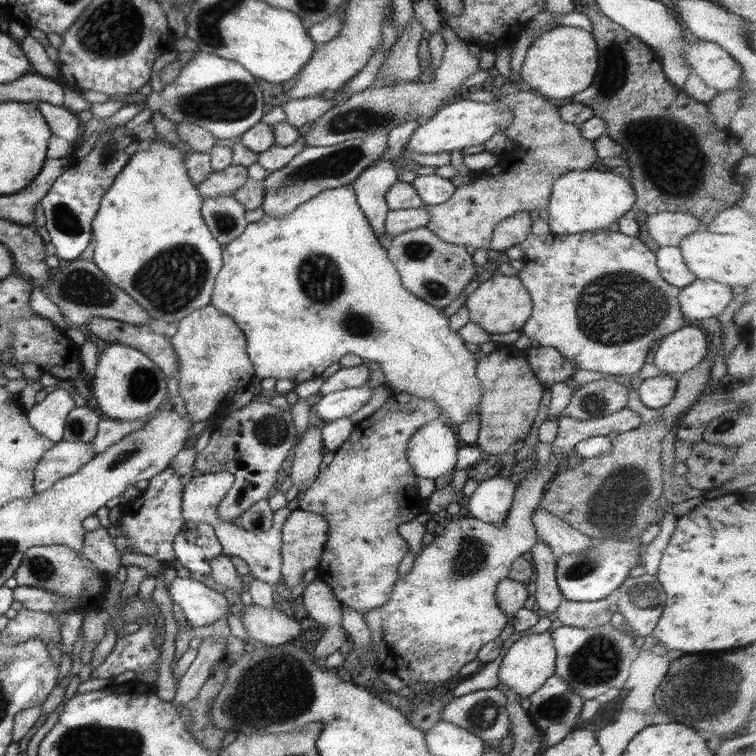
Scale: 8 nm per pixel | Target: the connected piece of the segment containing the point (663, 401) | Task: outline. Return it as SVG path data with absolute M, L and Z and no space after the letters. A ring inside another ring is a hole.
M669 374L648 377L636 390L639 401L649 409L664 408L675 395L676 377Z

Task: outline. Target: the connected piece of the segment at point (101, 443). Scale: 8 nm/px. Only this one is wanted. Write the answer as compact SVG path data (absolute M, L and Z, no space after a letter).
M169 395L163 403L156 408L154 412L151 412L148 416L137 418L132 422L126 422L125 420L100 420L97 426L95 437L91 439L91 449L93 455L100 454L105 450L108 450L112 444L119 442L121 438L131 435L134 431L140 430L146 423L149 423L155 415L160 411L173 410L171 402L169 402Z

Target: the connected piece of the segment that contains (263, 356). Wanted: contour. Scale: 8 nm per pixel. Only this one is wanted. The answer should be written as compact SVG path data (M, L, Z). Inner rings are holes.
M350 185L319 192L313 198L297 205L297 208L286 216L269 217L264 214L258 221L246 223L243 232L238 238L231 239L222 252L222 265L215 277L209 305L217 308L219 312L223 312L225 316L229 316L243 332L243 336L247 340L247 358L253 364L254 376L257 378L275 378L276 380L287 378L296 386L303 380L317 378L327 366L337 363L343 355L351 353L362 358L363 362L377 362L385 378L384 385L390 390L394 390L395 393L404 393L421 401L433 402L440 415L444 417L444 421L448 421L453 426L465 423L476 408L478 412L482 396L481 384L475 377L478 359L475 359L475 354L467 350L465 342L460 339L457 332L449 329L448 318L443 315L442 310L413 296L413 293L401 286L399 272L387 258L387 247L382 245L373 234L365 214L357 206L355 194Z

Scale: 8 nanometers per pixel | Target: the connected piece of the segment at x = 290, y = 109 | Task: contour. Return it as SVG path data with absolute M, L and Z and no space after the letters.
M307 96L307 98L297 98L297 100L289 98L280 102L286 122L295 128L303 126L305 122L313 122L326 110L330 110L333 107L331 104L333 104L333 99L325 100L321 96Z

